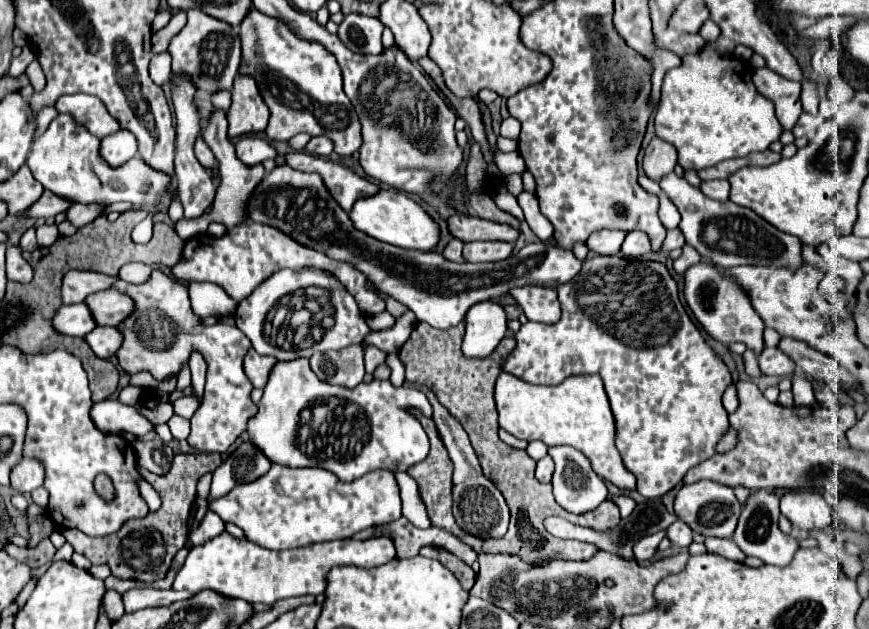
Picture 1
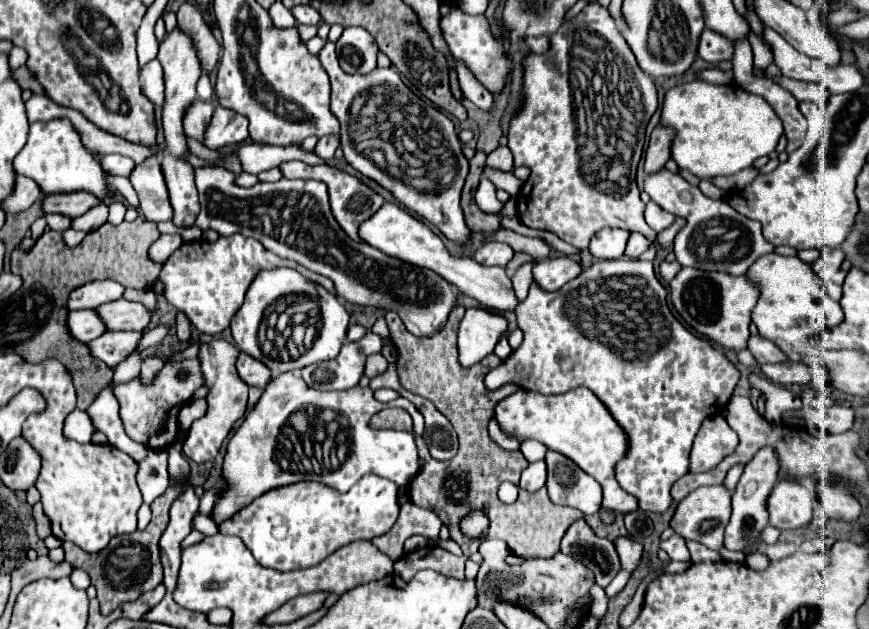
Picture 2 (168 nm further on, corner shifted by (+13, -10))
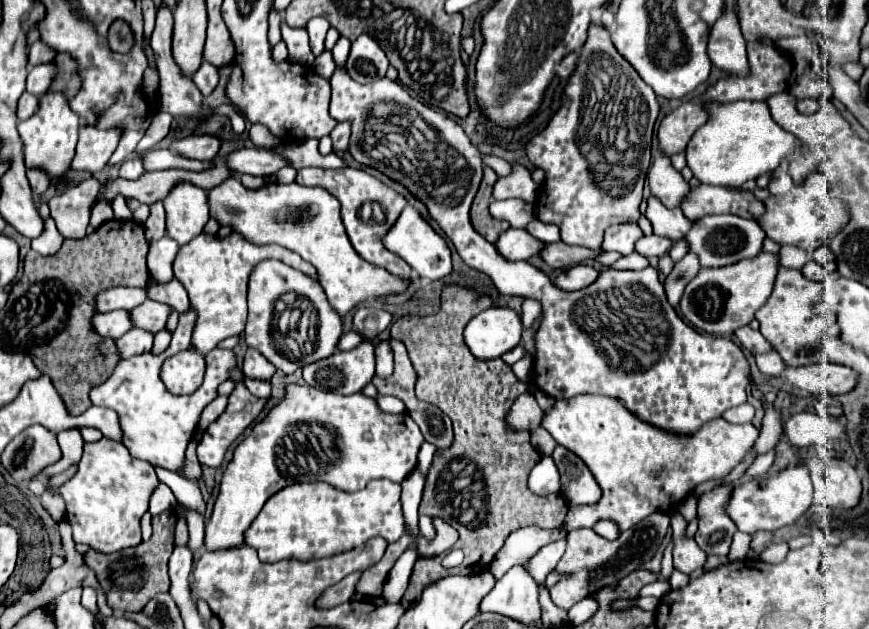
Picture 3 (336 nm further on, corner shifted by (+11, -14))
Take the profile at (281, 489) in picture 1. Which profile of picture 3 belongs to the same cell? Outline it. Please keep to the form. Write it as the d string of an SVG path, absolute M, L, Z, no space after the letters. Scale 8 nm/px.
M370 480L364 490L346 494L324 482L294 484L268 498L256 520L244 532L244 542L256 548L262 562L300 560L310 562L342 554L362 546L368 538L380 536L396 542L404 534L402 506L398 502L400 484L390 480Z

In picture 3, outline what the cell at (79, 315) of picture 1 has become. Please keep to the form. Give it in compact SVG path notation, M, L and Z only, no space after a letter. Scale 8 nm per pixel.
M112 310L104 314L94 314L92 316L92 328L100 336L110 336L110 338L120 338L126 330L132 328L128 312L126 310Z

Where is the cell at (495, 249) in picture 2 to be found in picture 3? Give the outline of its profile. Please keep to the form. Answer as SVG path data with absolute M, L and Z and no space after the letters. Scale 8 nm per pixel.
M508 228L496 242L496 250L500 256L504 256L508 262L518 262L518 260L528 260L530 256L536 256L542 250L542 242L532 238L526 230L518 228Z

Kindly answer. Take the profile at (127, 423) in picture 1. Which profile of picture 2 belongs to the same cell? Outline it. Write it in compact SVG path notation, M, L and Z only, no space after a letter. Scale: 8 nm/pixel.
M74 410L66 416L64 420L64 436L68 440L78 440L78 442L90 442L92 434L94 434L94 426L88 418L86 412L80 412L80 410Z

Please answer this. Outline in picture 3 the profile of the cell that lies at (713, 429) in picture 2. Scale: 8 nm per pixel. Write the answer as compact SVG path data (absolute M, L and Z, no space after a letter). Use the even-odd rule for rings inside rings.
M592 394L556 400L554 406L544 412L542 428L550 432L556 444L586 462L604 494L598 504L569 507L564 522L566 530L612 520L622 532L652 512L668 512L672 508L670 496L682 502L696 484L730 474L758 438L758 430L752 424L736 426L724 418L706 422L694 436L668 436L630 414L618 400ZM666 478L676 484L676 488L670 488L670 496L660 488Z

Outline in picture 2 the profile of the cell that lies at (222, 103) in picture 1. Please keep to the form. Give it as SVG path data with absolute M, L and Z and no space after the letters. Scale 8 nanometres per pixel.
M202 74L200 80L198 80L198 98L200 100L210 100L212 98L212 84L210 84L210 78L206 74Z

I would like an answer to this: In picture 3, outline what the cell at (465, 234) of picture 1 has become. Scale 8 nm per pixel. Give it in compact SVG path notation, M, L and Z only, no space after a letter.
M554 242L554 244L546 244L540 250L540 258L550 266L550 268L568 268L580 262L592 262L594 250L588 248L580 248L580 246L568 246L564 242Z

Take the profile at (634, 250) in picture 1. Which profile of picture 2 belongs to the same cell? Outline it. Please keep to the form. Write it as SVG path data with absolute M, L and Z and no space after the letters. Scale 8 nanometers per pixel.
M630 234L628 246L626 246L626 256L628 258L638 258L642 252L646 252L652 246L652 242L648 238L644 238L642 234Z

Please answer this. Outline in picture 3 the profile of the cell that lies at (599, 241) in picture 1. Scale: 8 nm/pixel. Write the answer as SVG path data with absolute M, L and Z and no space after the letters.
M622 224L622 226L610 226L604 234L602 250L614 250L622 256L634 252L634 242L642 238L642 230L638 224Z

